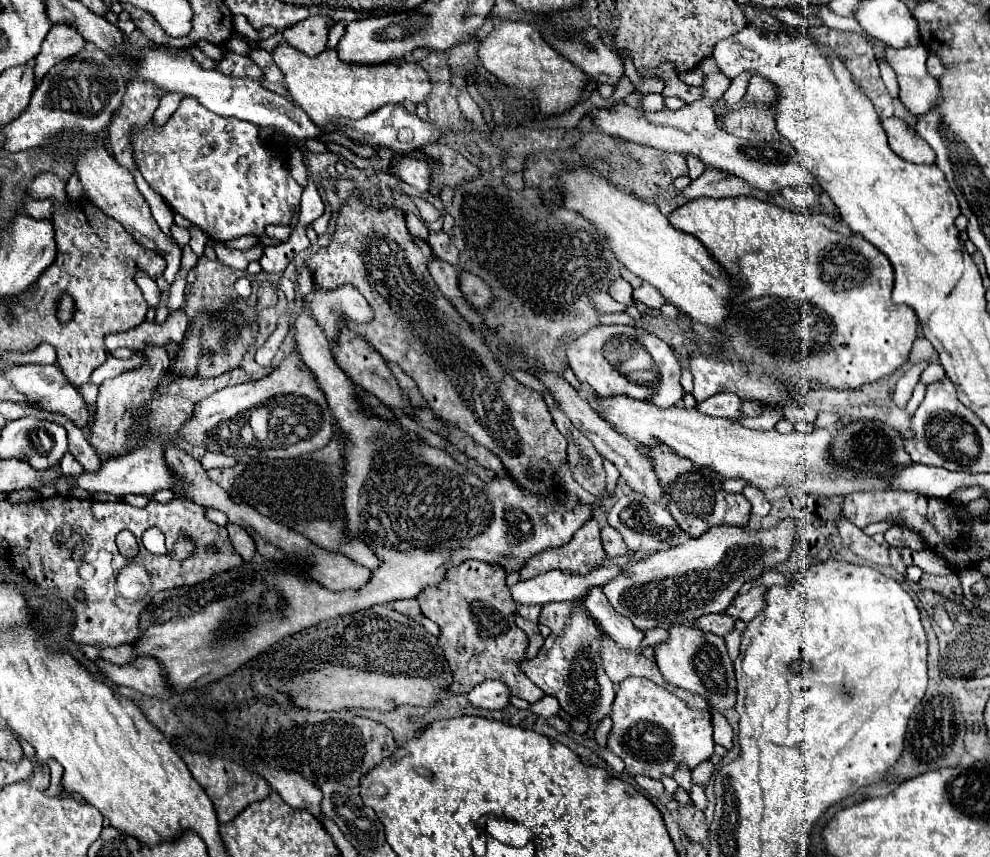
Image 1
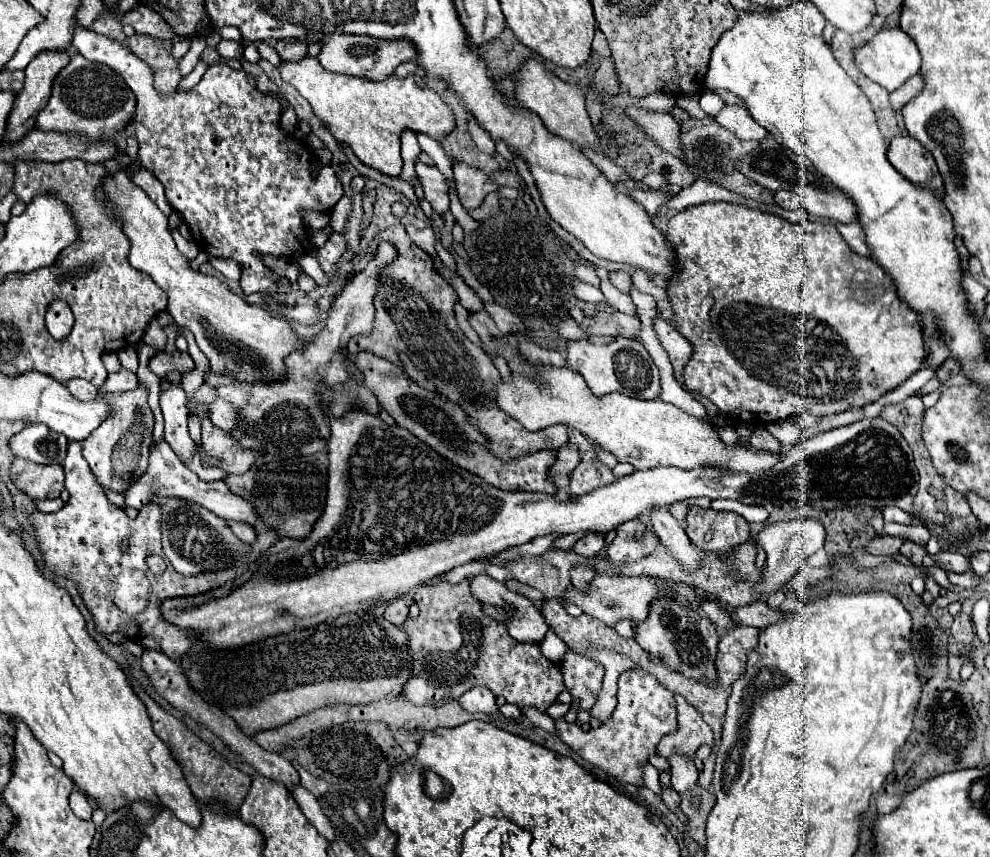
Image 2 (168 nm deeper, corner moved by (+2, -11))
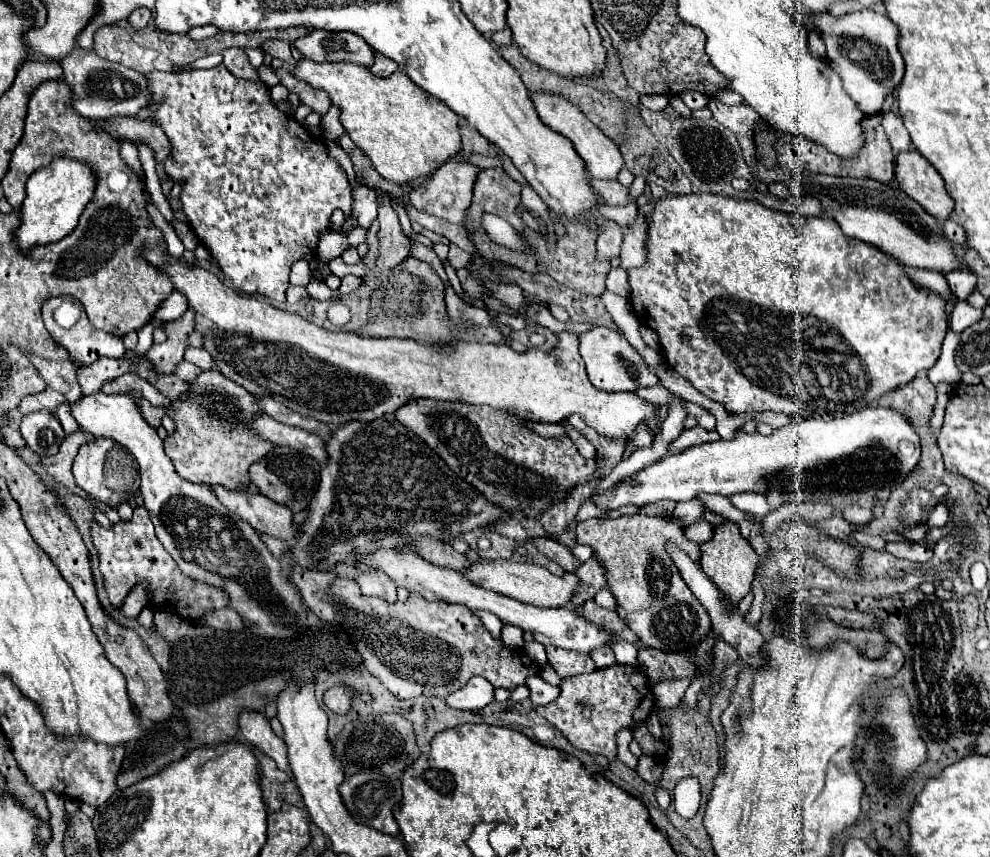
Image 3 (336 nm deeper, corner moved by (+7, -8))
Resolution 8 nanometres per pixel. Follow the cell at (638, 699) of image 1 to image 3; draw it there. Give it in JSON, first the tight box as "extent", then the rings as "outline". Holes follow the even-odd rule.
{"extent":[535,664,655,762],"outline":[[[615,664],[591,674],[565,678],[561,682],[559,698],[547,706],[537,708],[535,712],[543,716],[551,726],[555,726],[577,750],[583,750],[587,754],[599,754],[613,762],[617,760],[617,732],[621,728],[633,730],[645,724],[653,708],[655,708],[655,696],[651,692],[647,674],[639,666]],[[577,702],[593,704],[589,720],[583,718],[581,706],[577,706]]]}

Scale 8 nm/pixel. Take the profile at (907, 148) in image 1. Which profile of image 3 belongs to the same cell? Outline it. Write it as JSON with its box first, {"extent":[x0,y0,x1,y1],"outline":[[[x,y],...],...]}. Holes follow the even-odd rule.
{"extent":[895,150,953,220],"outline":[[[917,150],[897,152],[895,180],[899,188],[919,202],[931,216],[945,220],[953,210],[953,200],[945,192],[941,174],[937,174],[933,164]]]}

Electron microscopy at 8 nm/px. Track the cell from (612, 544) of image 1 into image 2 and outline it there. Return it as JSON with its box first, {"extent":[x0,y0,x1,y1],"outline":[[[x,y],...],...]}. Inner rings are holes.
{"extent":[570,535,604,557],"outline":[[[586,535],[582,539],[578,539],[570,551],[572,553],[578,553],[578,555],[584,555],[584,557],[594,557],[598,555],[598,551],[604,547],[604,535]]]}

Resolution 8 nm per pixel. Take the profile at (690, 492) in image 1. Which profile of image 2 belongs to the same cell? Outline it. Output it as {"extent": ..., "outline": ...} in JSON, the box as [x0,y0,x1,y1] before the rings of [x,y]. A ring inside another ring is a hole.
{"extent":[684,507,750,557],"outline":[[[690,507],[684,519],[686,535],[706,553],[718,557],[730,555],[738,545],[750,541],[750,527],[744,517],[736,513],[722,513],[714,509]]]}

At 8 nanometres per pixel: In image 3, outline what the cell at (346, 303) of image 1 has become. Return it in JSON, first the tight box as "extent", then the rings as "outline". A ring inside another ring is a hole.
{"extent":[377,190,411,274],"outline":[[[377,190],[381,194],[381,208],[379,208],[379,256],[377,256],[377,274],[385,274],[401,264],[411,250],[411,238],[403,232],[399,218],[391,206],[391,194]]]}

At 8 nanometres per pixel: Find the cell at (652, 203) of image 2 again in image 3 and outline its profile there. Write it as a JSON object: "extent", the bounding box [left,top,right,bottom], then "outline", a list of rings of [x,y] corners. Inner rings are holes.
{"extent":[591,178,637,206],"outline":[[[591,178],[591,184],[593,188],[597,190],[597,194],[609,204],[609,206],[627,206],[631,202],[637,202],[637,200],[631,200],[629,198],[629,188],[621,186],[617,180],[593,180]]]}

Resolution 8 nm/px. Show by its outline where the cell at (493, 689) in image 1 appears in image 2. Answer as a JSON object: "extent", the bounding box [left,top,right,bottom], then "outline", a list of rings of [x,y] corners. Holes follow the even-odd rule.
{"extent":[458,687,498,715],"outline":[[[474,687],[470,691],[466,691],[466,695],[462,695],[458,699],[458,703],[470,711],[470,713],[486,713],[492,715],[498,711],[496,705],[496,697],[492,691],[486,691],[486,687]]]}

